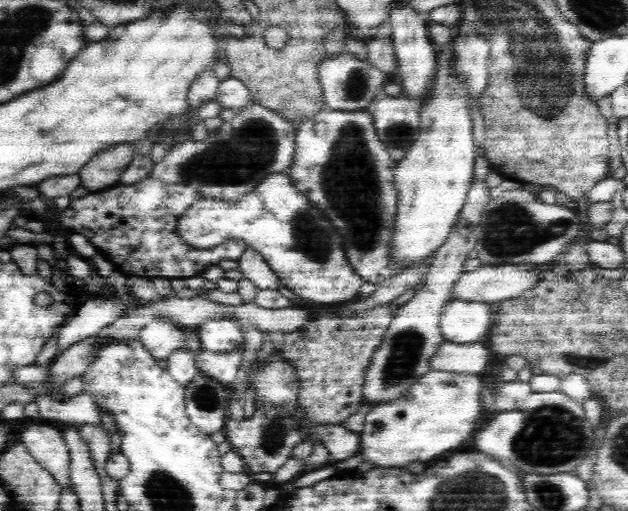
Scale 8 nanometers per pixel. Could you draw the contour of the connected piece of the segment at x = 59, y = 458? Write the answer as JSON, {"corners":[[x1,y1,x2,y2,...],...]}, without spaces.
{"corners":[[27,426,20,433,20,439,42,467,46,468,63,487,71,487,71,451,65,442,60,426]]}

